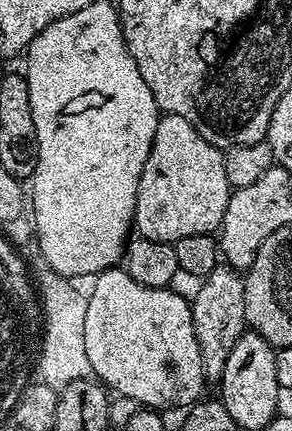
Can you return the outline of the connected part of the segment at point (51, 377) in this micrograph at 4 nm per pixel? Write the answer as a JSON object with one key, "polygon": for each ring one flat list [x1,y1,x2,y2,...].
{"polygon":[[43,268,43,273,36,277,40,290,40,309,44,314,44,332,42,354,38,357,38,369,41,380,61,391,68,383,81,381,91,376,87,352,84,349,84,317,87,294,73,289,67,278,58,276,53,269]]}

